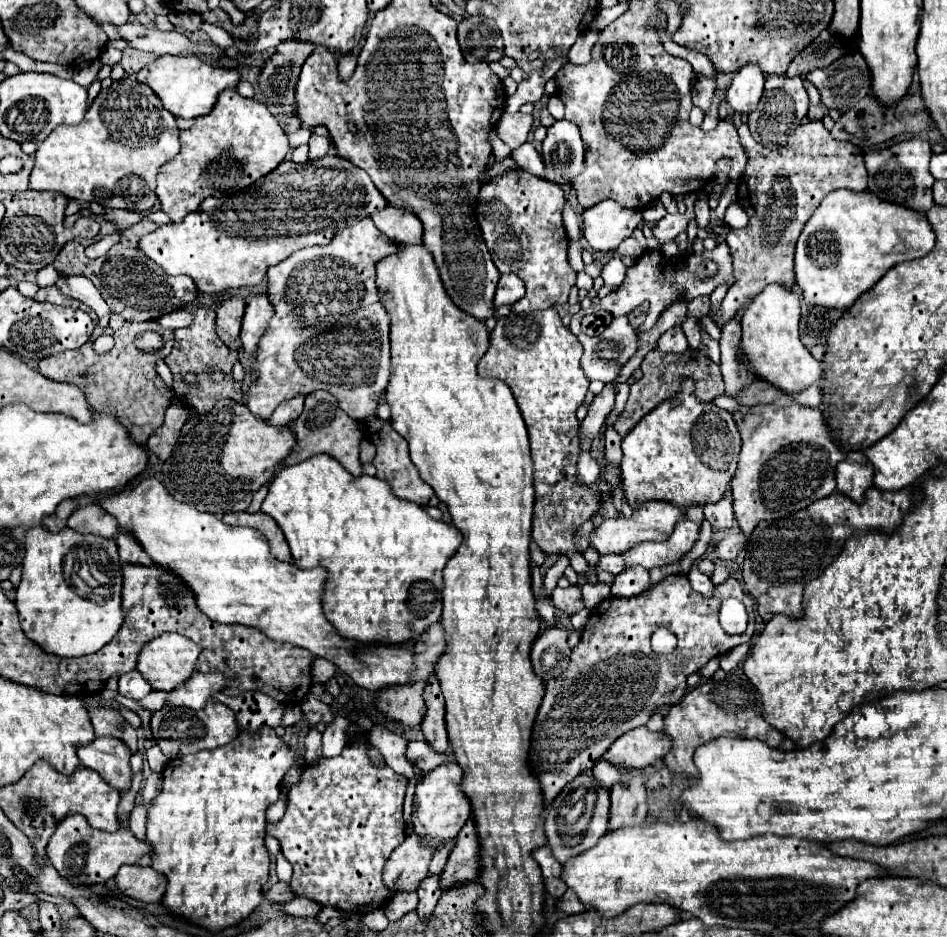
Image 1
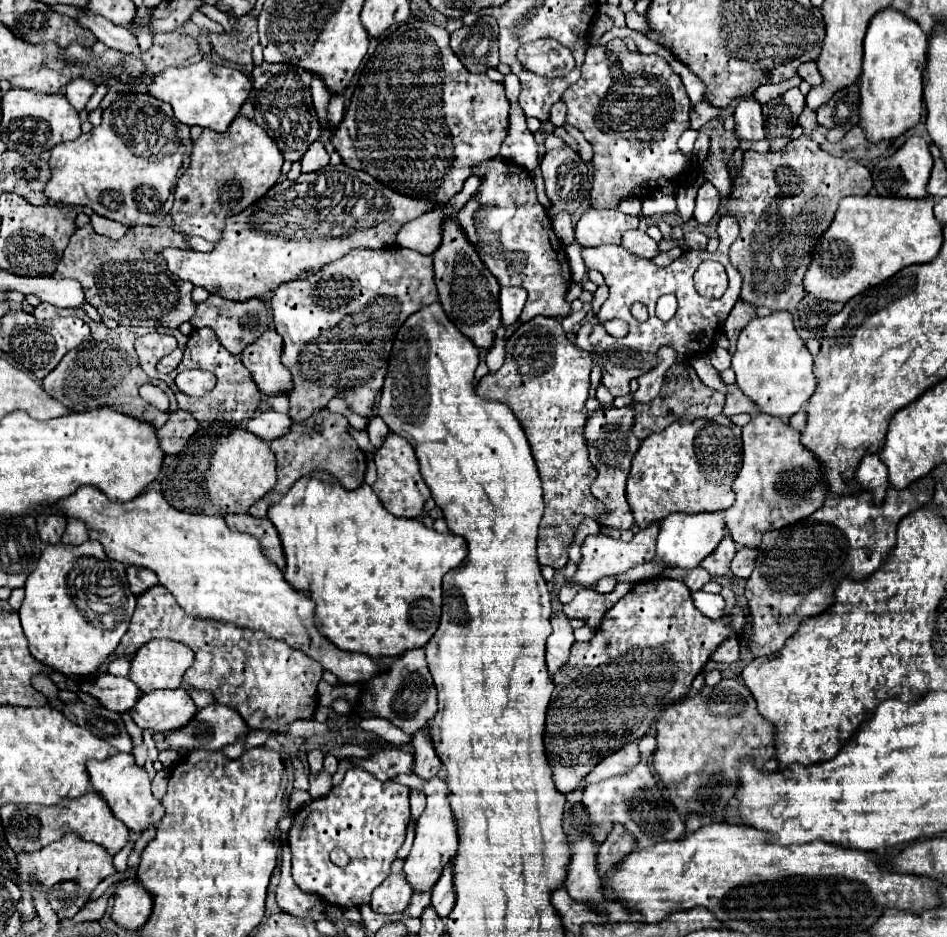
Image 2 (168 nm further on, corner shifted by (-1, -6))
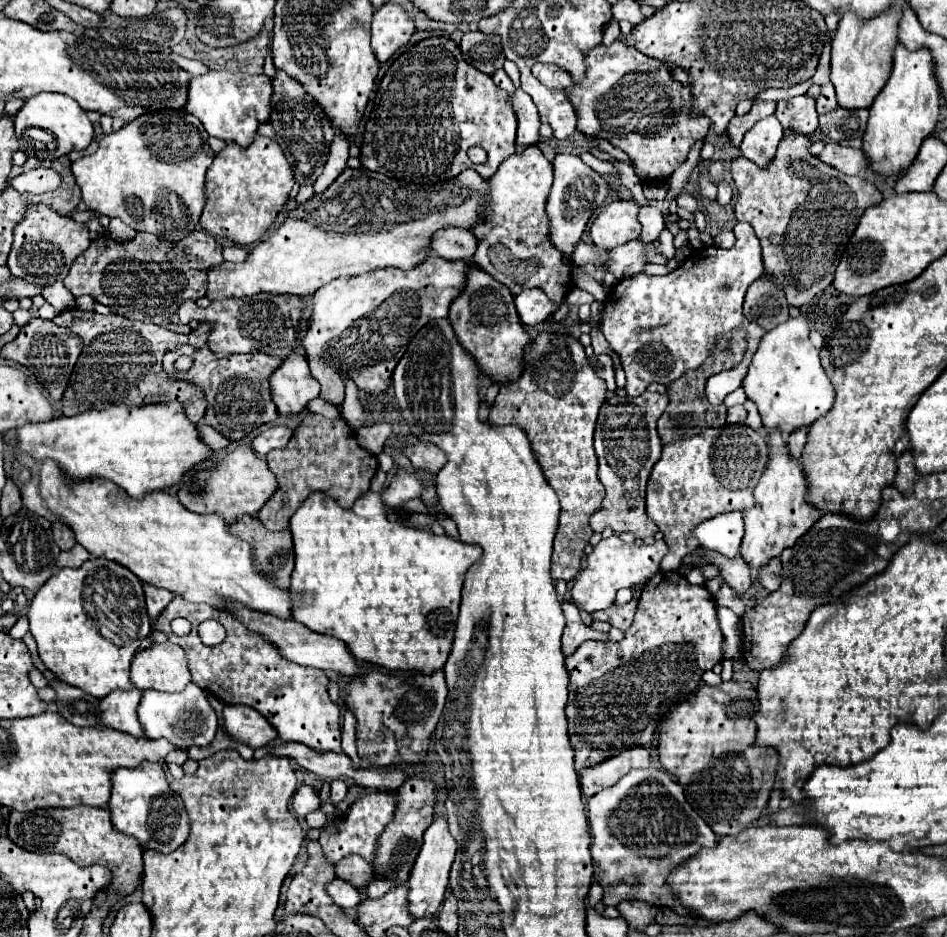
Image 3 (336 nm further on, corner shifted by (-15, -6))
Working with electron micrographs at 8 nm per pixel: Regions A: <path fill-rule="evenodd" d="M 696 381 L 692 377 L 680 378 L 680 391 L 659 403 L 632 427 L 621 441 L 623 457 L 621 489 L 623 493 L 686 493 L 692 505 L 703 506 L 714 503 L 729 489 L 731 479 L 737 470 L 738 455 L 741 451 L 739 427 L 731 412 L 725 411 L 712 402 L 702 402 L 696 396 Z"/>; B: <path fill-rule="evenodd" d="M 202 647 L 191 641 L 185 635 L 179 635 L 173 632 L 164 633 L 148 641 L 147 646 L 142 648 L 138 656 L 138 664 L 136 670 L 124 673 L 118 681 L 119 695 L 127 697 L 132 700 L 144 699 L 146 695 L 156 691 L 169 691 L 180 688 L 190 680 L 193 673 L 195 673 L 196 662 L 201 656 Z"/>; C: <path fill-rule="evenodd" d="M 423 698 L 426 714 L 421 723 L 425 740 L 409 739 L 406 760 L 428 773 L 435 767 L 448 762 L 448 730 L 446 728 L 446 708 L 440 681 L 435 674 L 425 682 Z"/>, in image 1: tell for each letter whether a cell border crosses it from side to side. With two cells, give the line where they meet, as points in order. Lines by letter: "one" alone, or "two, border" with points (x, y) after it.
A: one
B: two, border (136, 670), (147, 680), (152, 689)
C: two, border (424, 740), (435, 750), (446, 753)

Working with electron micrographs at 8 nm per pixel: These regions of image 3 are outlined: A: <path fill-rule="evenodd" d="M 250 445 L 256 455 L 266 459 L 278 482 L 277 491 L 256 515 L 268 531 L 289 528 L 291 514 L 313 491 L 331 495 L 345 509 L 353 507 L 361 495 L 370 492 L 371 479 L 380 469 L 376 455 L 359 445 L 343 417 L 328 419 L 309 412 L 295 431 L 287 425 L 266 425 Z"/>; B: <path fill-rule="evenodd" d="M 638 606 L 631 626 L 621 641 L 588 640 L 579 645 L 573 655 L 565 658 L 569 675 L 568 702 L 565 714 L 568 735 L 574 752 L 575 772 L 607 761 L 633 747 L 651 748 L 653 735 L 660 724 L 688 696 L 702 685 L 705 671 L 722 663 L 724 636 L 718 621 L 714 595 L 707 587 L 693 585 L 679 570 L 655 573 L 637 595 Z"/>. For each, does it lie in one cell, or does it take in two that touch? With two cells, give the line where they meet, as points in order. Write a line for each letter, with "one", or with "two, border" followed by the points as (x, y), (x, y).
A: two, border (294, 431), (285, 446), (272, 449), (264, 458)
B: one

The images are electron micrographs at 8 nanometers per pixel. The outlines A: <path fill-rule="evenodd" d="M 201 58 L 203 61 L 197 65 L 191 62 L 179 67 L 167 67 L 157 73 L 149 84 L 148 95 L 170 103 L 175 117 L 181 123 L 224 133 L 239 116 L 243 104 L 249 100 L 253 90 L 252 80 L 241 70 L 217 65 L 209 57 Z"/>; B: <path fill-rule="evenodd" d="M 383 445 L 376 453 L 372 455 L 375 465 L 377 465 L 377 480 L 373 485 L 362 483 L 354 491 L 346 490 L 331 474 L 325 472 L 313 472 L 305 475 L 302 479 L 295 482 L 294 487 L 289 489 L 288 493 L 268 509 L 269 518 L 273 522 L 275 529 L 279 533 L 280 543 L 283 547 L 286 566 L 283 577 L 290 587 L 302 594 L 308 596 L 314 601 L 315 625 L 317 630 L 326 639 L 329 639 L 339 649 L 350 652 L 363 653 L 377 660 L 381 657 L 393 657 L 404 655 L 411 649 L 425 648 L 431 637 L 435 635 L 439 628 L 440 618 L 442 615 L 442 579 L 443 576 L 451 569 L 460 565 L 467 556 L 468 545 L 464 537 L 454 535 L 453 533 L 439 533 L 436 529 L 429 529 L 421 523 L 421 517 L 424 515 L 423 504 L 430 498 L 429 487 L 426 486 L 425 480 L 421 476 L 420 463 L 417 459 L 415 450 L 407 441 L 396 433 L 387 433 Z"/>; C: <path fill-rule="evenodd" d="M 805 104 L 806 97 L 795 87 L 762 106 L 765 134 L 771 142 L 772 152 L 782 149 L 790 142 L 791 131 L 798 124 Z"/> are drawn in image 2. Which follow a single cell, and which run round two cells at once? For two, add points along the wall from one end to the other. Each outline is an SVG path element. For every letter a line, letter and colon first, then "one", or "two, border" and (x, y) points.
A: one
B: two, border (371, 486), (370, 488), (378, 501), (390, 514), (419, 520)
C: one

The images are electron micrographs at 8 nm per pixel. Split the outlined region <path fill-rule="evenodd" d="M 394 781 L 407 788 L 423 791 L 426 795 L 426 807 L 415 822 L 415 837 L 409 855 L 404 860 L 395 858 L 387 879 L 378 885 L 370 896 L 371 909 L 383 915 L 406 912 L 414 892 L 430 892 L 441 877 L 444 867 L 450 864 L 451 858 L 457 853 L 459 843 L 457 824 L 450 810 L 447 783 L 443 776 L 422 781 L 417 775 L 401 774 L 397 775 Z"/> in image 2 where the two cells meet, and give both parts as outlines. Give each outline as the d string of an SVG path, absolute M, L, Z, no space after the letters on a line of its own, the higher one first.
M414 774L397 775L394 781L407 788L420 789L426 795L426 807L419 820L415 822L414 841L409 855L404 859L402 871L406 883L409 883L413 892L430 892L441 877L444 867L450 864L451 858L457 853L459 843L457 824L454 822L449 805L447 783L443 776L422 781Z
M395 858L387 879L372 891L370 907L375 913L391 915L406 912L414 892L409 883L406 883L402 871L403 862L404 860Z

